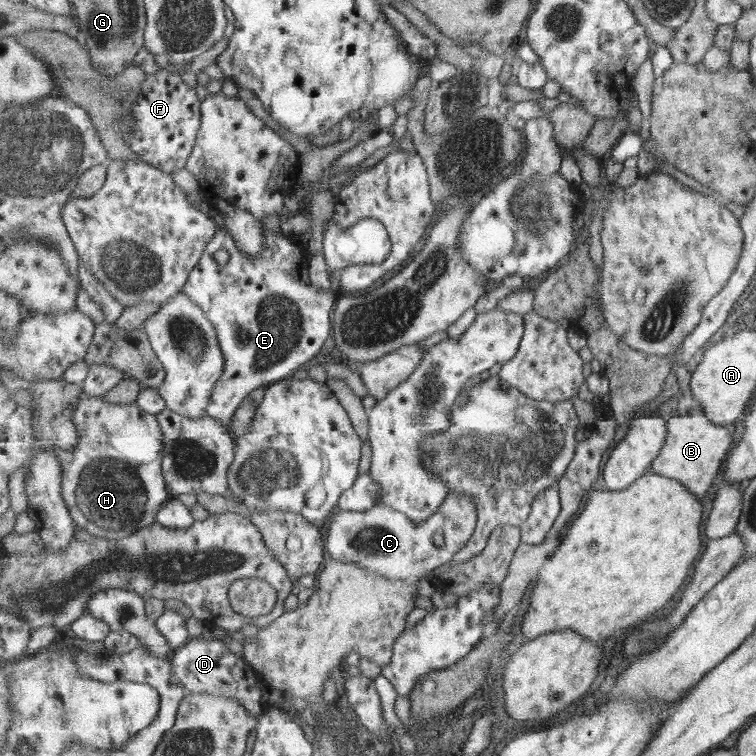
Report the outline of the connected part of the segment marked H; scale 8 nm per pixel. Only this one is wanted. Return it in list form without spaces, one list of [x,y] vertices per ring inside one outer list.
[[[84,390],[80,394],[80,399],[76,402],[73,407],[75,411],[75,425],[77,425],[77,433],[79,433],[77,451],[71,452],[67,458],[63,458],[63,499],[65,499],[66,505],[69,507],[71,516],[75,519],[77,526],[80,529],[89,531],[92,536],[107,537],[116,540],[116,538],[122,538],[138,532],[146,526],[151,526],[157,521],[158,512],[162,509],[164,504],[172,497],[170,495],[170,490],[166,484],[166,478],[163,475],[163,456],[165,449],[165,444],[163,444],[163,432],[159,422],[157,422],[156,415],[143,412],[140,406],[136,403],[112,403],[107,402],[104,395],[90,395]]]

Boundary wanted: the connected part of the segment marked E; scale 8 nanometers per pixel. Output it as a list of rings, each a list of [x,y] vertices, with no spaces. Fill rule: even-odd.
[[[224,226],[218,229],[190,274],[183,294],[206,310],[206,315],[218,330],[219,344],[226,356],[226,370],[222,380],[216,384],[207,414],[217,419],[221,425],[225,425],[227,430],[247,396],[254,390],[268,388],[291,377],[307,362],[311,362],[321,352],[327,339],[333,336],[332,317],[338,300],[330,290],[317,289],[311,285],[309,270],[311,256],[308,256],[304,246],[295,240],[285,238],[285,235],[279,238],[279,234],[271,234],[271,238],[266,238],[266,250],[258,256],[250,256],[239,250],[233,235]]]

